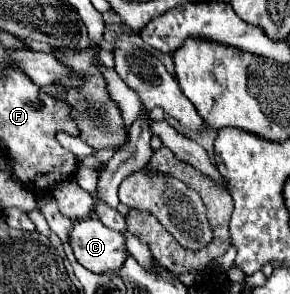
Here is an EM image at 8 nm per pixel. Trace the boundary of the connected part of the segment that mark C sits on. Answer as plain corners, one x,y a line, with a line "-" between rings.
93,217
73,221
69,245
75,259
93,273
119,269
127,257
125,237

